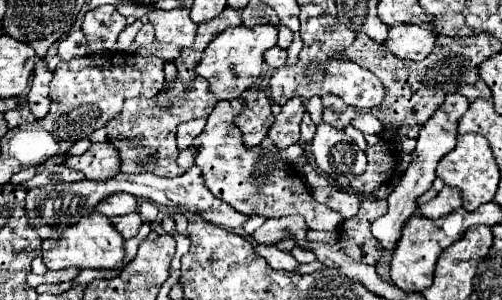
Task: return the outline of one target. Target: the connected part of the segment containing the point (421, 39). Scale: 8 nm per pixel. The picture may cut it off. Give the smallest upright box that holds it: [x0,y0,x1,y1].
[386,25,436,61]

